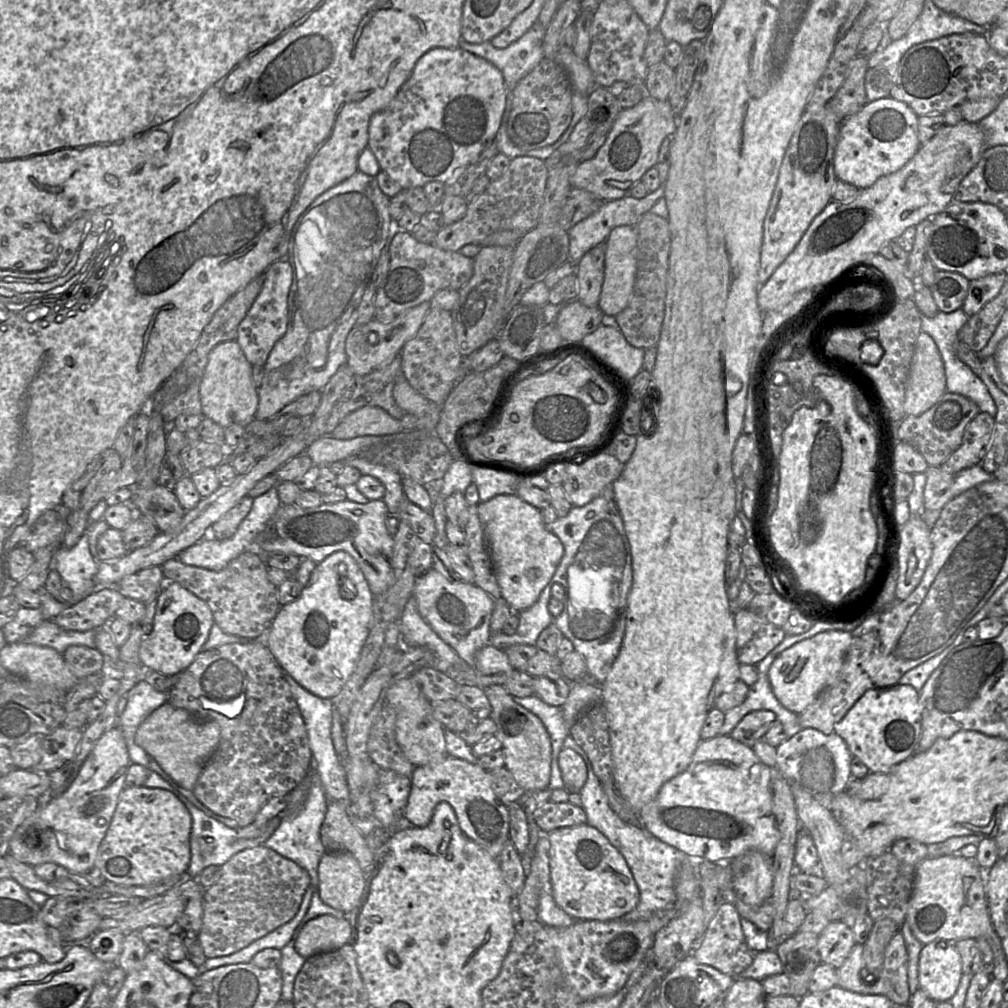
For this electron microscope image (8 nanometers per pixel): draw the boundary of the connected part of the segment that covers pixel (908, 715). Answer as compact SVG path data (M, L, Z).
M900 684L869 689L855 702L845 716L834 725L833 731L845 741L851 754L859 758L871 773L886 772L917 751L921 736L919 693L911 685Z

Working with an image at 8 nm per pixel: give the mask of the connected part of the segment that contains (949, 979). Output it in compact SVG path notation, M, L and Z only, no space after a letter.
M935 939L924 944L918 961L919 987L935 1001L949 1001L955 994L961 976L959 953L952 942Z

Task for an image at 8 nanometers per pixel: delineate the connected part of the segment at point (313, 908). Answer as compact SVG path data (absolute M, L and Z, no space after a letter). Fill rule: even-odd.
M285 671L284 678L290 686L291 693L303 717L312 752L312 769L309 772L309 789L303 807L297 813L283 813L280 816L281 822L279 827L263 844L305 869L310 877L309 886L313 888L313 895L305 916L295 929L290 941L280 950L281 960L278 968L282 974L281 999L292 1001L295 978L306 961L306 958L299 955L295 950L295 942L299 932L309 920L320 915L327 914L336 918L347 917L343 912L322 902L318 892L317 871L320 859L326 853L326 849L320 840L320 828L325 819L327 804L332 801L349 803L349 789L342 761L333 747L331 736L333 704L331 699L320 698L310 693Z

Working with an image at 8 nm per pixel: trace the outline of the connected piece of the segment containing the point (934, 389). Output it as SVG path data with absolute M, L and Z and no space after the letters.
M920 332L906 381L906 416L918 416L930 409L946 393L944 364L930 335Z

